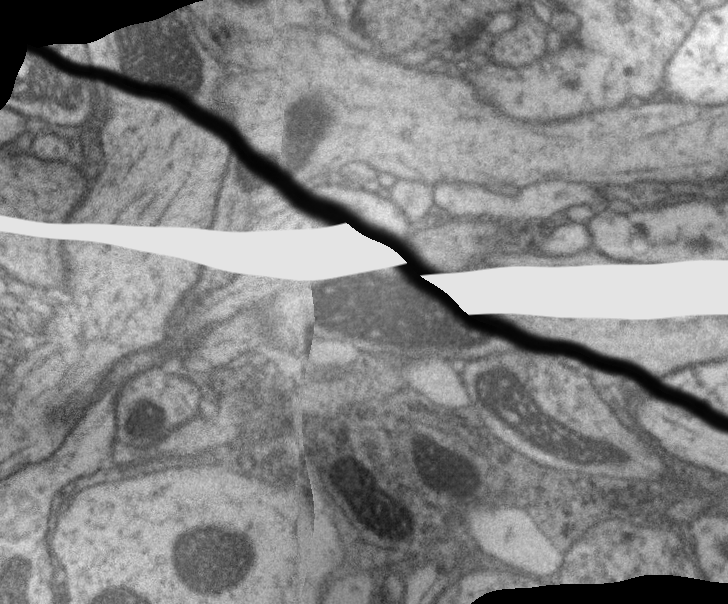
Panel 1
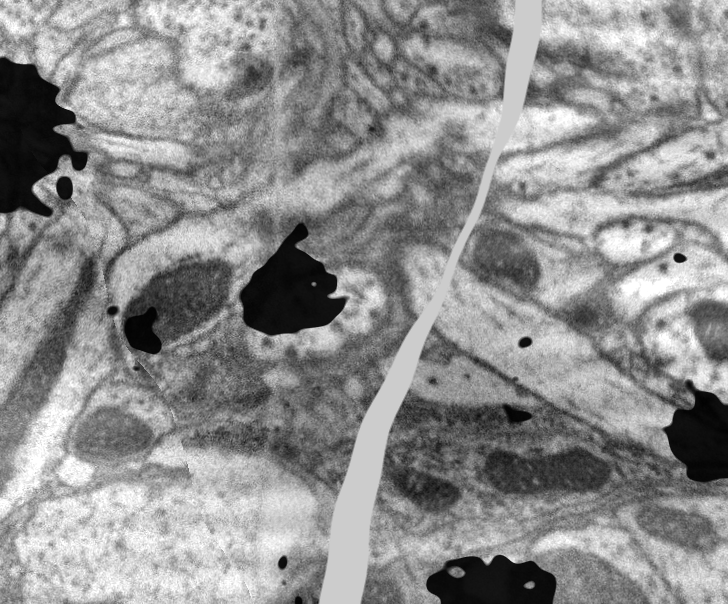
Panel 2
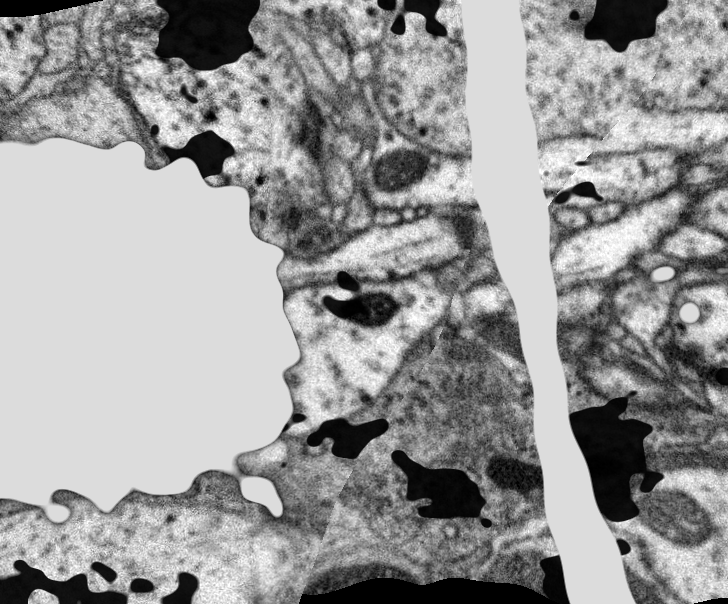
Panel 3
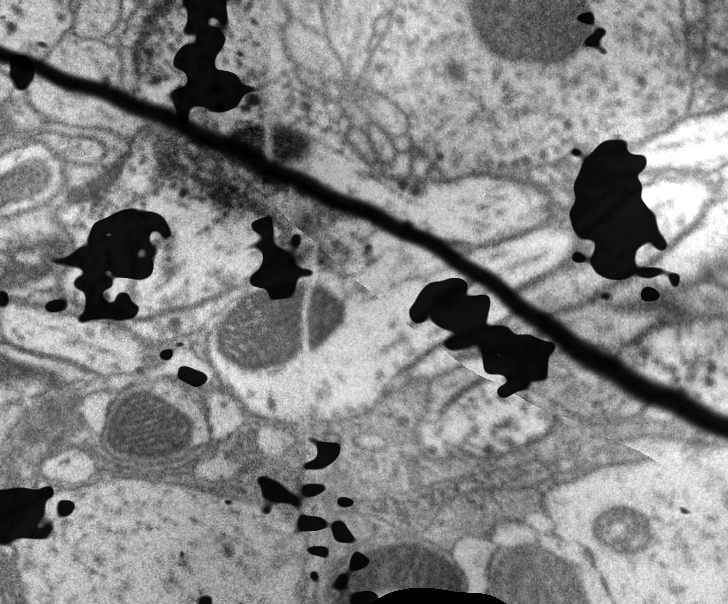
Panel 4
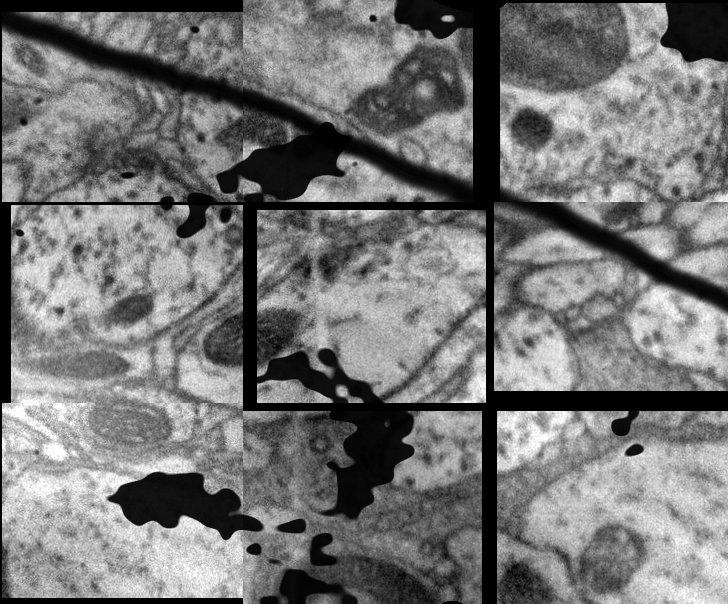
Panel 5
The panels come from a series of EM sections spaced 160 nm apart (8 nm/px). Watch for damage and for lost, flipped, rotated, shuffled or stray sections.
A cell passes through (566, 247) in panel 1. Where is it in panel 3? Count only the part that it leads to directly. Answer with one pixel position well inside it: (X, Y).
(688, 243)

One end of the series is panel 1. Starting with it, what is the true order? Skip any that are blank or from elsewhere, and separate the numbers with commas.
1, 2, 3, 4, 5

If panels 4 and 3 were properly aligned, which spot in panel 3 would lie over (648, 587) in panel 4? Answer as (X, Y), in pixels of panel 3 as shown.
(692, 570)

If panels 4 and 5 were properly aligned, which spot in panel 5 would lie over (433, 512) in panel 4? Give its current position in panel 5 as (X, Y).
(412, 529)

